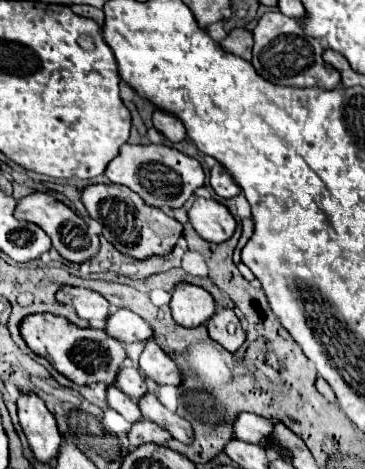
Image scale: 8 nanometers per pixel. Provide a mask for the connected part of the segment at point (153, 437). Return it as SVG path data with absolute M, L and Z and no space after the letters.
M138 420L138 424L132 424L130 432L128 432L128 442L132 446L138 446L138 444L144 444L144 442L154 442L154 444L160 444L160 446L166 446L166 440L170 438L170 434L160 428L158 424L150 422L150 420Z

